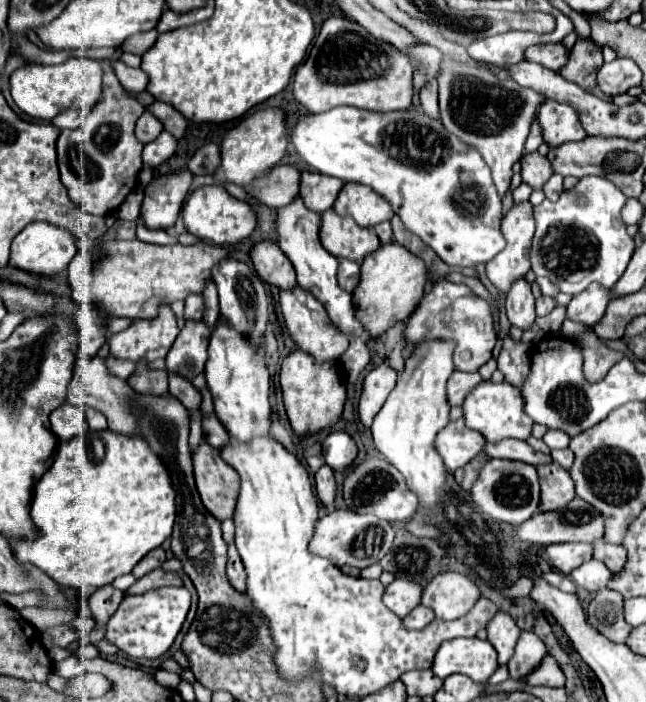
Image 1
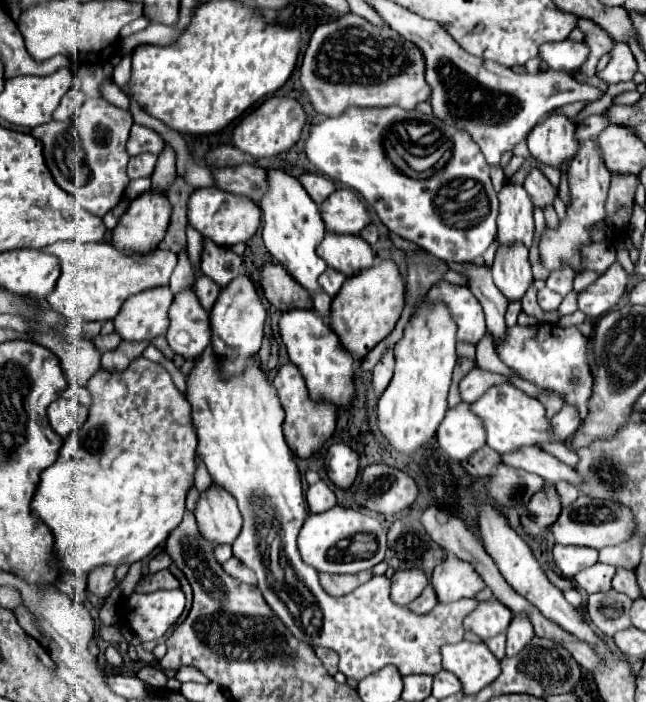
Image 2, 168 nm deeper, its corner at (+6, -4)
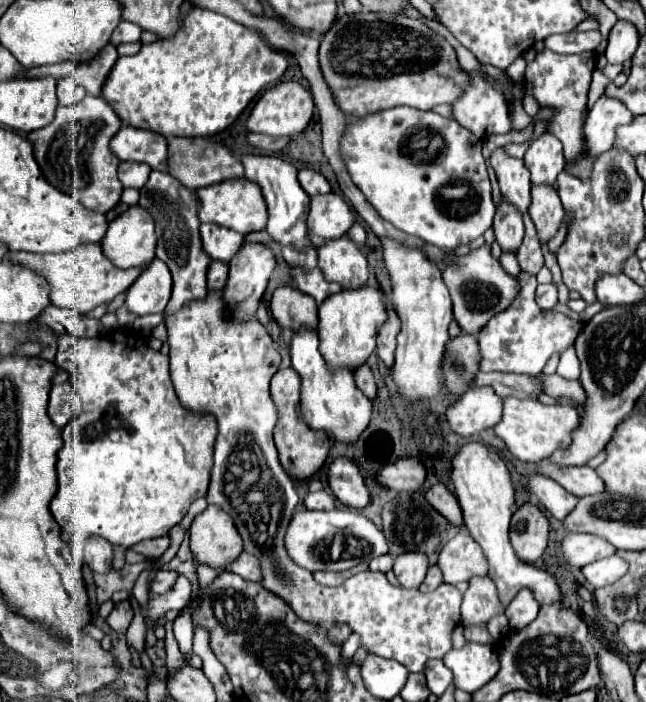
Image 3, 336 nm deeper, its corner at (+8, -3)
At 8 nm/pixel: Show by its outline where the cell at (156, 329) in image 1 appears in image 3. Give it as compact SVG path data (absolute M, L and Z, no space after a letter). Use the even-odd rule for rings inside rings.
M157 257L141 271L141 277L127 289L127 307L135 315L163 313L171 297L171 273Z

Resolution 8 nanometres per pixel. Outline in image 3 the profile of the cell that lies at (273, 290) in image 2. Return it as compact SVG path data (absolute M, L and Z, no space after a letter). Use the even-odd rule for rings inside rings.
M281 285L273 293L271 313L281 329L297 331L297 329L301 329L301 325L305 325L305 329L317 327L315 299L297 291L293 285Z

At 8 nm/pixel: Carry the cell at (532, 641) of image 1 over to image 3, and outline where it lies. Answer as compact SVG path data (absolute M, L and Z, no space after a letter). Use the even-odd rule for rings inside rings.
M525 587L509 603L509 607L505 609L505 615L509 619L511 629L521 629L537 617L537 611L539 611L537 599L533 597L533 591L529 587Z

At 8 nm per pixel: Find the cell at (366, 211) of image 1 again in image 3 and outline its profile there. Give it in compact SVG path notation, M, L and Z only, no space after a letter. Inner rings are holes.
M327 193L311 199L311 211L307 215L307 233L313 247L321 247L327 241L343 237L353 223L355 215L341 195Z

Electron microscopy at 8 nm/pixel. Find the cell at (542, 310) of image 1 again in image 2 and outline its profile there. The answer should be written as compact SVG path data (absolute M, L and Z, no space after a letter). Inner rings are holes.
M541 288L537 292L537 300L539 300L539 306L545 310L545 312L551 312L551 310L557 310L557 306L561 304L561 296L557 292L551 292L549 288Z

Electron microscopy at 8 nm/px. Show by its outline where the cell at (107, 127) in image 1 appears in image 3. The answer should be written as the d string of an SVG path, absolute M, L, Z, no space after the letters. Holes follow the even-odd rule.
M85 97L83 101L79 101L73 107L57 107L55 119L47 127L29 133L27 139L33 145L33 157L35 157L37 165L39 165L39 169L41 169L43 177L55 189L75 197L89 211L107 213L109 209L113 209L119 203L121 193L123 193L123 185L117 179L119 159L109 151L109 139L119 129L121 129L121 119L113 113L113 109L105 103L105 99L101 99L101 97Z

